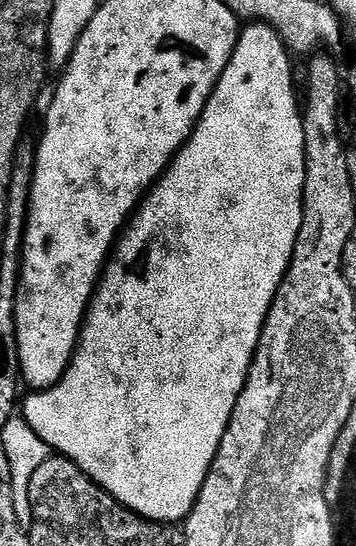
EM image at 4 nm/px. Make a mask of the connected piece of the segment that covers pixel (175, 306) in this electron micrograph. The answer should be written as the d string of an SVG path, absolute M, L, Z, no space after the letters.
M250 23L241 28L236 49L216 89L211 93L190 140L179 149L178 156L170 162L161 179L150 188L127 222L94 289L90 306L86 308L78 344L74 346L74 355L70 358L64 377L47 391L34 391L30 396L27 394L20 407L21 418L33 429L36 437L40 437L40 441L48 444L57 454L71 459L97 487L103 487L116 502L123 503L130 511L154 523L181 524L196 505L204 477L208 477L208 469L220 449L226 426L230 423L232 409L246 388L246 378L258 348L264 321L290 268L292 253L296 249L296 237L300 237L300 225L304 217L302 202L306 154L300 99L294 96L294 75L290 72L290 62L290 52L268 24Z

